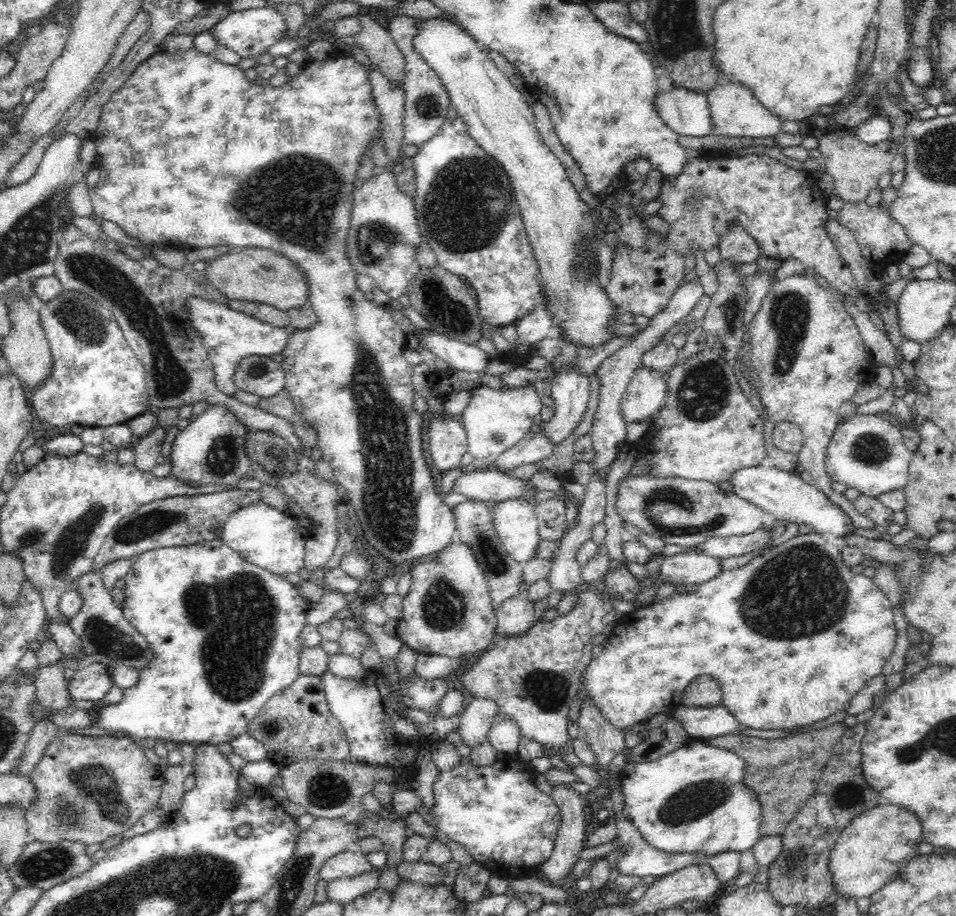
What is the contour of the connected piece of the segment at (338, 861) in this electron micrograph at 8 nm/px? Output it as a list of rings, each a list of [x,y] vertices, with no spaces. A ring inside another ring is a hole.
[[[344,851],[328,860],[320,868],[319,877],[326,882],[330,882],[339,878],[360,876],[362,873],[374,871],[380,878],[381,870],[382,868],[378,869],[372,866],[364,853]]]

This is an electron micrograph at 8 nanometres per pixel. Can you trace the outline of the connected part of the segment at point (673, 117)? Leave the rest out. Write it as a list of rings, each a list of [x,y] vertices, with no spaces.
[[[672,84],[671,90],[658,92],[655,108],[662,121],[679,136],[703,137],[713,134],[707,93],[678,88]]]

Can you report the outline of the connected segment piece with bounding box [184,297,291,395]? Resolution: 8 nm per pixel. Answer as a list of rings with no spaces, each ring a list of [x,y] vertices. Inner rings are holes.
[[[188,297],[184,306],[188,315],[187,320],[202,339],[209,361],[213,364],[215,386],[224,394],[233,395],[236,392],[237,387],[232,383],[232,376],[242,358],[252,355],[273,357],[282,354],[288,342],[291,329],[278,328],[242,312],[236,312],[226,305],[202,297]]]

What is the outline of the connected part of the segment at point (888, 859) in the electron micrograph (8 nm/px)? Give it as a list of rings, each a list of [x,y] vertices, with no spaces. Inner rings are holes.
[[[888,802],[853,818],[829,854],[833,890],[852,898],[872,896],[918,854],[918,844],[923,841],[922,827],[913,812]]]

